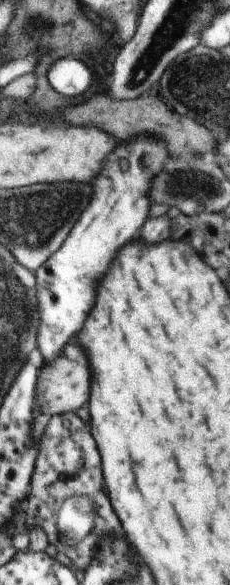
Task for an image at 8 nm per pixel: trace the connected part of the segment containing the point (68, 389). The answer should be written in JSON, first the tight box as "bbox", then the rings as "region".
{"bbox":[36,344,92,415],"region":[[[68,344],[68,350],[64,350],[64,358],[60,362],[52,362],[52,366],[40,367],[39,382],[37,384],[36,411],[38,414],[56,415],[66,412],[76,412],[90,400],[90,388],[92,388],[92,372],[88,366],[88,358],[78,344]]]}

